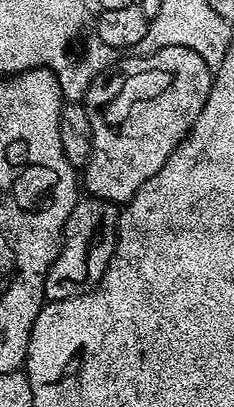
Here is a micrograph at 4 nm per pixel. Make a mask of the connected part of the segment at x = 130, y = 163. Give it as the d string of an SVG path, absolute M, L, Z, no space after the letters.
M162 48L153 54L124 56L98 75L82 99L90 116L92 133L90 160L82 167L83 189L85 186L91 197L127 204L138 188L142 188L150 176L160 171L162 164L166 164L176 146L188 135L194 120L198 120L198 112L202 112L206 104L206 96L210 96L213 77L213 67L208 66L206 60L190 48Z

